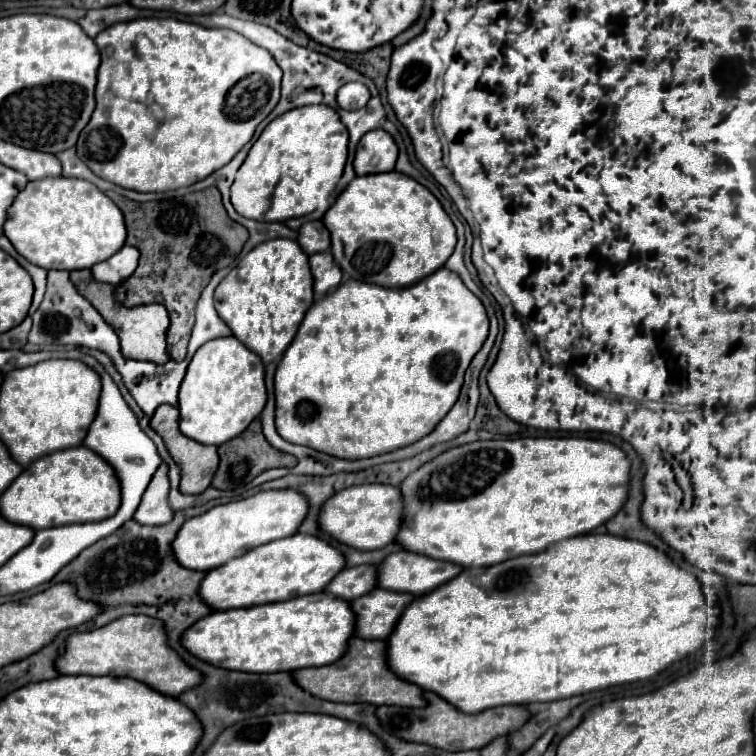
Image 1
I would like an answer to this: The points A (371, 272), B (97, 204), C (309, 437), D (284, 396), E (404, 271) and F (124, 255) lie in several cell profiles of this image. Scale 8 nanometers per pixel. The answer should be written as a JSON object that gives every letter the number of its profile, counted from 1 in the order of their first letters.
{"A":1,"B":2,"C":3,"D":3,"E":1,"F":4}

